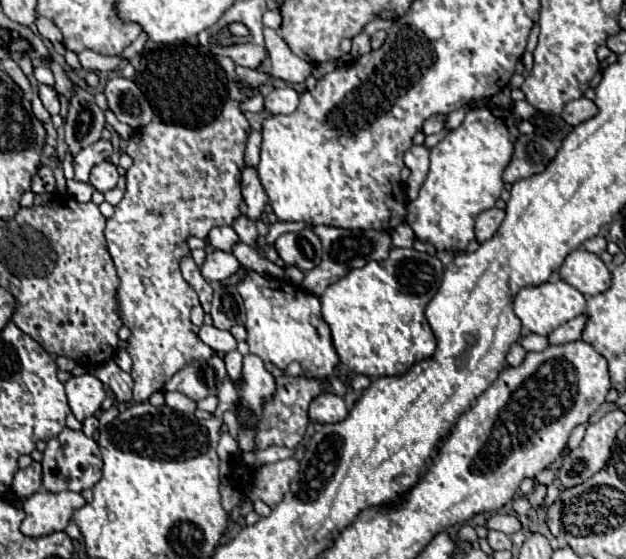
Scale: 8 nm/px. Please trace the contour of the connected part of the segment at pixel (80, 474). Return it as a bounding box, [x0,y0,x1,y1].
[43,428,103,492]

